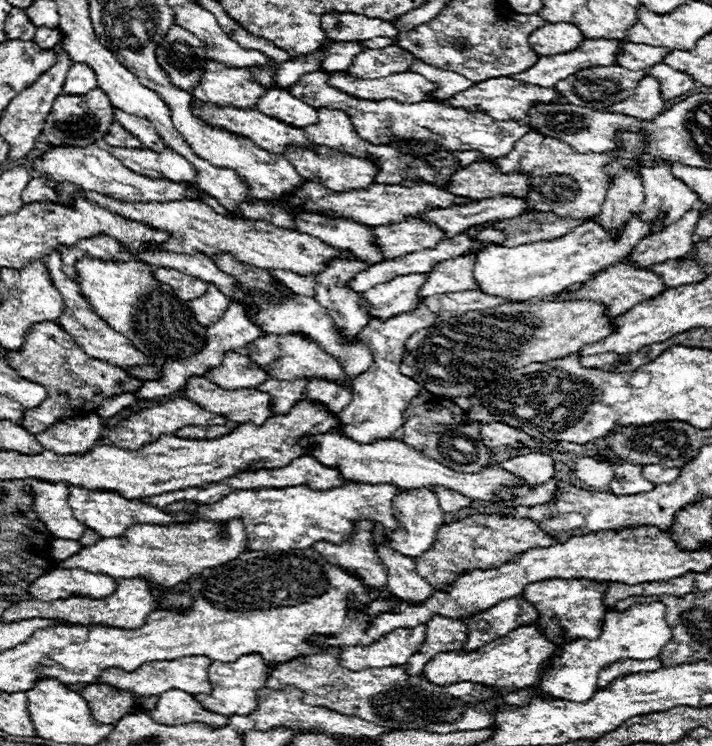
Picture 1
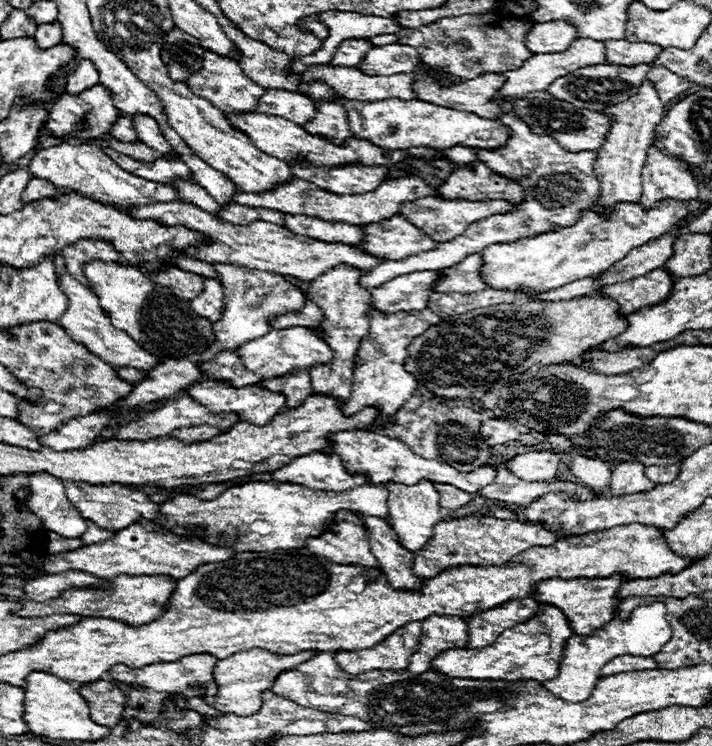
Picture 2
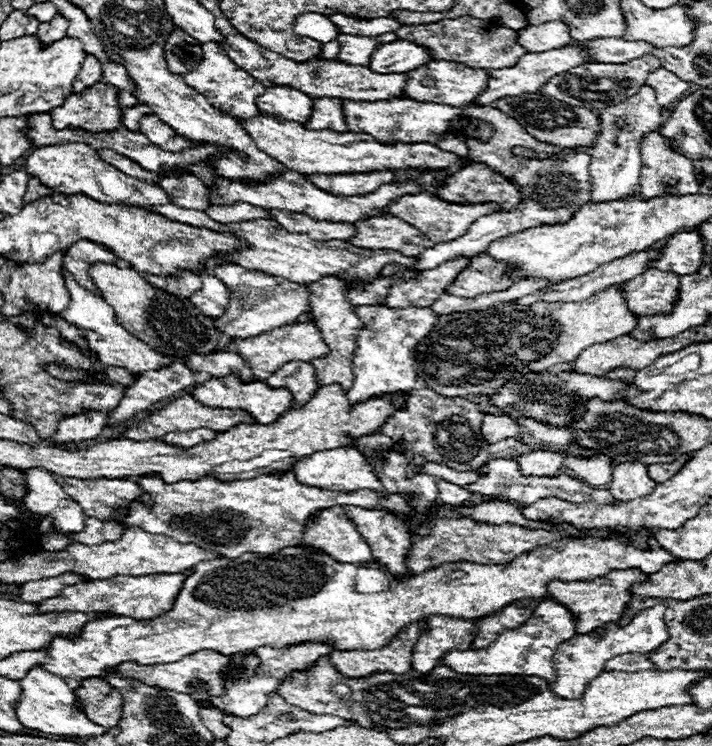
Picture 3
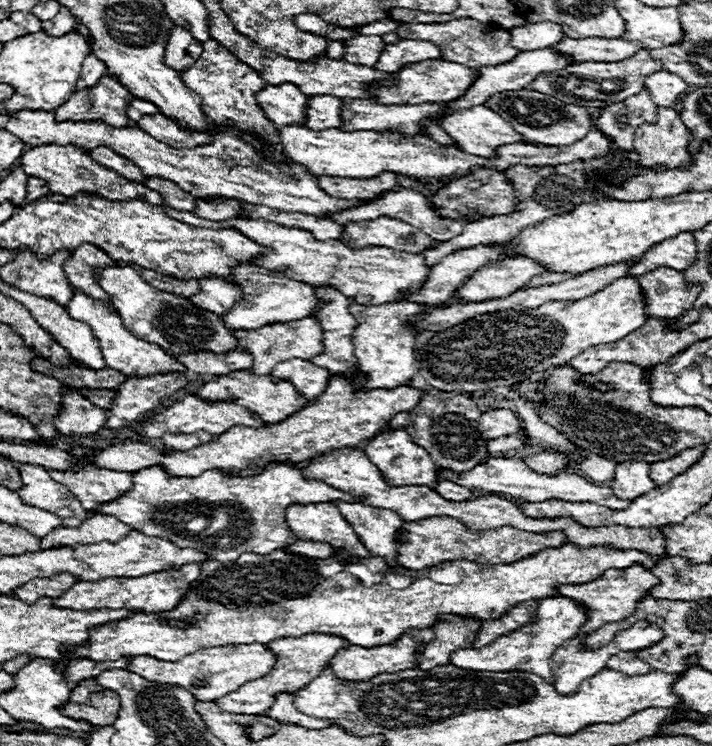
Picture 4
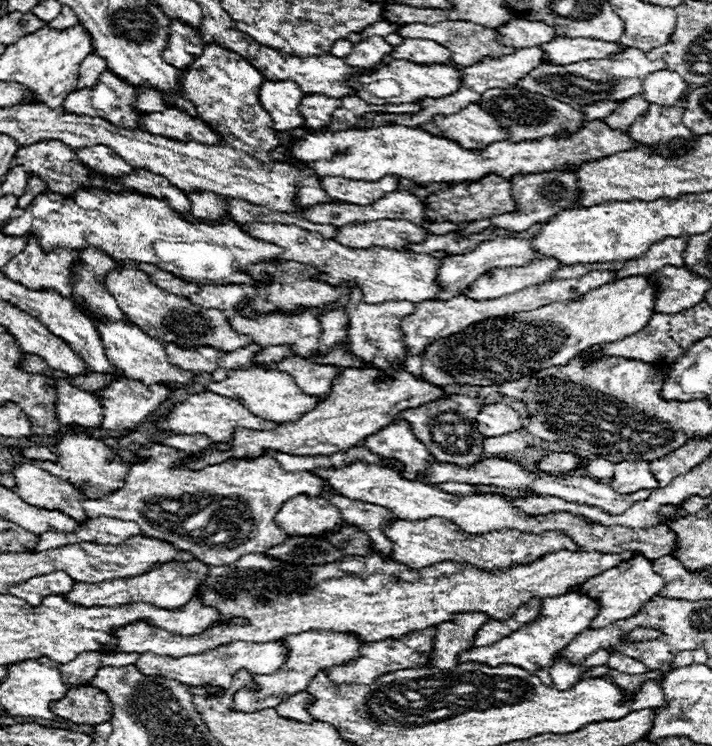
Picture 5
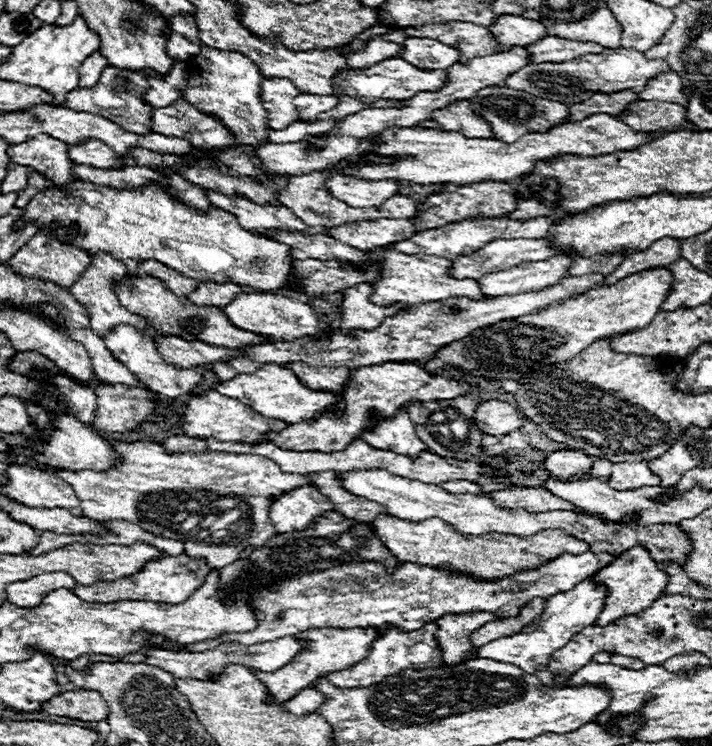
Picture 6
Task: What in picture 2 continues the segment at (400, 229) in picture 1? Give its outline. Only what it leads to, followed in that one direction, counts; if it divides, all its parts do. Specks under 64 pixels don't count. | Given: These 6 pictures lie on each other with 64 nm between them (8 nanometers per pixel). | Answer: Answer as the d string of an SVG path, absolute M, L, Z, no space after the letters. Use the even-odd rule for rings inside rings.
M404 216L390 218L390 222L380 222L378 226L366 228L366 250L384 260L402 260L426 250L436 248L434 242L424 230L416 228Z

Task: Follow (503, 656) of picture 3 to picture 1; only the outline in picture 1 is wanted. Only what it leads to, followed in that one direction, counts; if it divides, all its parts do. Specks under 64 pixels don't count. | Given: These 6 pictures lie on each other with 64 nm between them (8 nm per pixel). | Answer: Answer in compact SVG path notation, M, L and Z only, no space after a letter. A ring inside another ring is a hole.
M524 626L524 628L514 630L508 636L494 640L482 650L476 650L470 654L464 654L464 652L462 654L438 654L434 662L426 664L426 670L422 670L420 676L424 676L436 686L448 686L454 682L474 682L482 686L494 686L502 694L508 694L514 688L538 684L538 672L546 668L546 660L552 656L556 648L558 648L556 644L548 642L542 636L538 626Z

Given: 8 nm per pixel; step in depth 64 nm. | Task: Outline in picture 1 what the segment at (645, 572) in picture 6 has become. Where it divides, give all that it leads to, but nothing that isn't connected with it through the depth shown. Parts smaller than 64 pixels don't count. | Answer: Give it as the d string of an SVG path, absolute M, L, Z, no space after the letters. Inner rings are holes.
M534 582L534 586L526 586L522 598L532 602L540 614L540 628L544 636L554 644L566 644L574 638L596 640L600 636L600 622L608 612L602 604L608 584L598 582Z

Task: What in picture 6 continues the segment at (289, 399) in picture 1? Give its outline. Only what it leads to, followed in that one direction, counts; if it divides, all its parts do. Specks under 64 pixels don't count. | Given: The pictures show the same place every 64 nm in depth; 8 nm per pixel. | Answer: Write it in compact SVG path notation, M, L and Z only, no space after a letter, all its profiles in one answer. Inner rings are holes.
M288 362L284 368L292 370L302 384L306 384L310 390L326 390L326 392L336 392L340 384L348 378L346 368L310 368L304 366L304 362Z

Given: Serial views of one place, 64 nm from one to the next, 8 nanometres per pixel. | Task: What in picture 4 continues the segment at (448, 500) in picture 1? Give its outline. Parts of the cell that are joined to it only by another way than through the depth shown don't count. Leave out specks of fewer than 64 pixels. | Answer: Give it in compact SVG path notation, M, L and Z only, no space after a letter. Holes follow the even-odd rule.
M448 480L438 482L438 484L436 484L436 490L438 490L438 494L440 494L442 498L452 500L452 502L464 502L464 500L468 500L468 498L472 496L472 490L468 490L468 488L464 488L464 486L458 486L458 484L454 484L454 482L448 482Z

